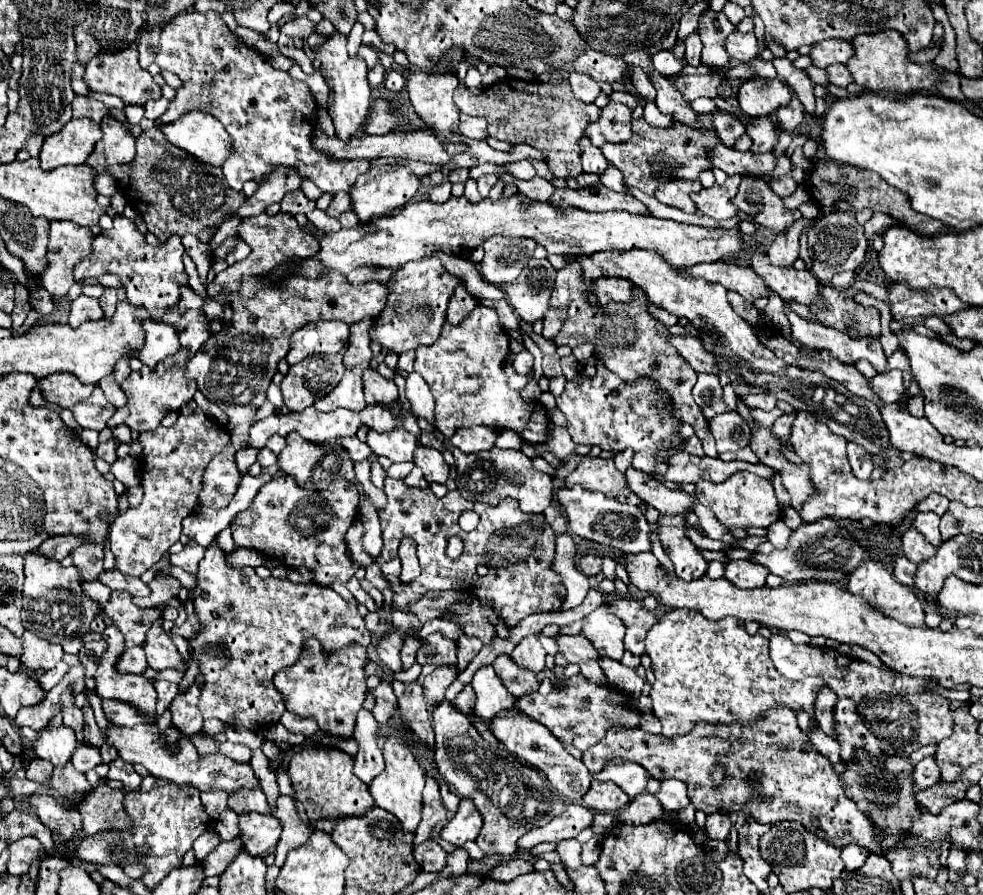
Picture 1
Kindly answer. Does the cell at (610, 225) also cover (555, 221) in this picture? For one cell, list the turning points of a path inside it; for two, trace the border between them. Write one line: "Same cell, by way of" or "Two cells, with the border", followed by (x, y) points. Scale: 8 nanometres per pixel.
Same cell, by way of (578, 231)

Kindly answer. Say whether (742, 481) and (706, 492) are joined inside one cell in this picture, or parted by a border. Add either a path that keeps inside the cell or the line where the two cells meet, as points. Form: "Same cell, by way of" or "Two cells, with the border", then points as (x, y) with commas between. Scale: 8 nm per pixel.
Same cell, by way of (724, 489)

